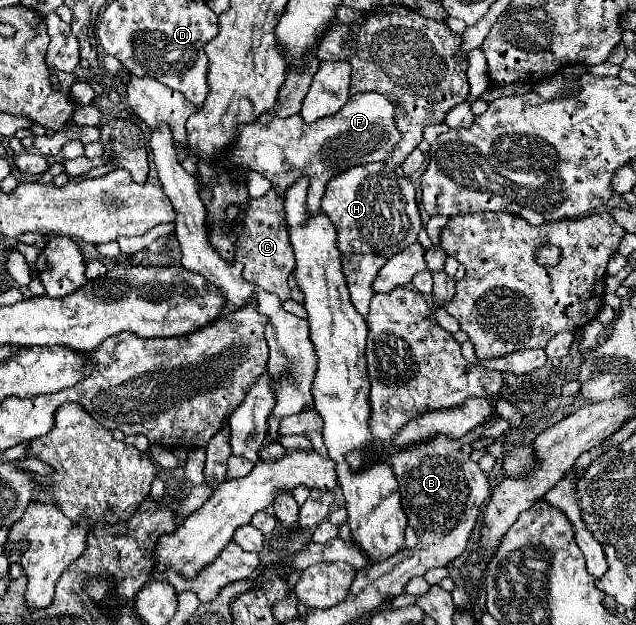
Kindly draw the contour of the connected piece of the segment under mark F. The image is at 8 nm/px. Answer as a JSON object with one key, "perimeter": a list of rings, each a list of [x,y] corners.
{"perimeter":[[[359,93],[351,97],[337,115],[323,117],[315,123],[305,123],[301,115],[273,119],[267,125],[255,121],[239,127],[239,141],[225,153],[225,157],[229,163],[261,173],[271,181],[281,199],[285,199],[285,189],[289,189],[299,177],[309,177],[307,211],[309,215],[317,215],[331,177],[363,163],[385,161],[391,155],[393,147],[401,139],[393,121],[395,111],[395,103],[391,103],[385,95]]]}

